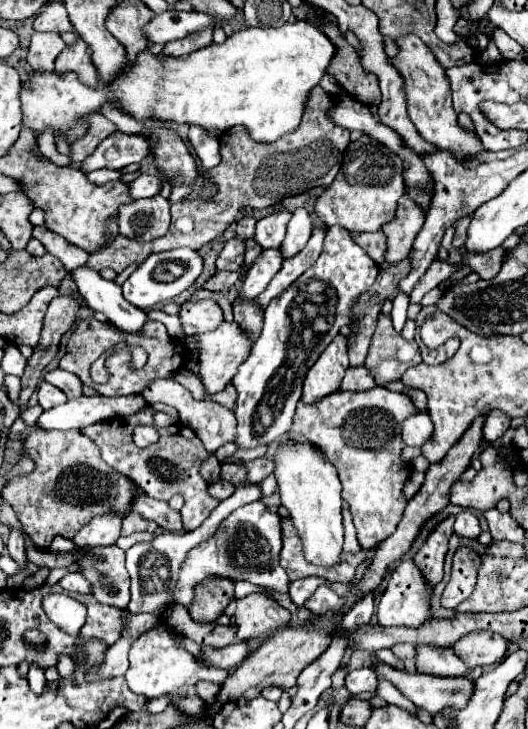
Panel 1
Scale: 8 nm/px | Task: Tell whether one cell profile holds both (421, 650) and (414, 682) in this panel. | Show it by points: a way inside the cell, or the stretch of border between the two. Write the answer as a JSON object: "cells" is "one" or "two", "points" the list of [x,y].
{"cells":"two","points":[[416,672],[435,675],[438,677],[466,676],[471,677],[473,680],[475,680]]}

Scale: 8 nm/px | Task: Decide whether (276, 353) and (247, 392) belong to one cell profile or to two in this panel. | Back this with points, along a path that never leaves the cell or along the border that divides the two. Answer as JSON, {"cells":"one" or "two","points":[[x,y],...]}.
{"cells":"one","points":[[260,373]]}

